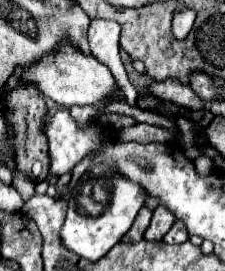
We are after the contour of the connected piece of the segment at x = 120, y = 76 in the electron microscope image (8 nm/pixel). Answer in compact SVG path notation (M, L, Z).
M91 20L89 46L93 56L115 72L117 84L123 90L129 106L137 106L137 90L129 84L129 78L119 53L119 24L113 20Z

